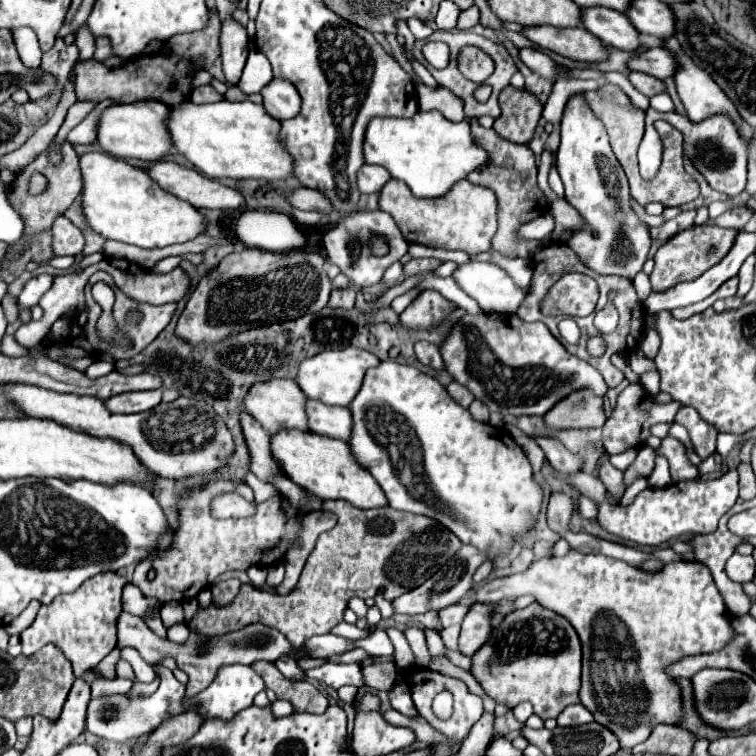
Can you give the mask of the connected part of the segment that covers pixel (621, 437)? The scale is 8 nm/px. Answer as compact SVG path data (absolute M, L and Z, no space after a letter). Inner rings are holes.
M640 382L638 384L628 384L618 396L618 402L616 402L616 408L612 410L612 416L602 426L604 448L610 454L620 454L620 452L624 452L628 448L636 448L636 446L644 444L644 440L650 436L650 426L658 424L658 422L672 422L678 408L680 408L680 404L676 404L676 402L666 402L666 404L656 402L644 390L644 386Z

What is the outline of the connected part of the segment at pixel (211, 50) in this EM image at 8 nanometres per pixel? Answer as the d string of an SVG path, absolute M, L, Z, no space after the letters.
M210 12L208 28L200 32L190 32L190 34L176 34L166 42L168 52L162 54L150 54L150 56L140 56L138 60L132 58L126 62L126 66L110 70L104 64L90 60L90 62L80 62L76 64L76 96L78 100L94 100L102 102L106 98L114 98L116 102L138 102L138 100L160 100L168 108L180 104L182 100L188 100L192 88L192 68L190 62L192 58L206 54L206 70L214 64L214 60L220 56L220 18L216 12Z

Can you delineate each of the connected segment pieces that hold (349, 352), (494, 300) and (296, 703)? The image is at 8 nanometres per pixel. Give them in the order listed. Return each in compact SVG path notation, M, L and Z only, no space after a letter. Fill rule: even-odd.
M354 346L324 350L324 352L318 352L300 362L296 382L308 398L322 400L324 404L348 406L354 400L356 392L360 390L366 368L372 368L376 364L378 364L378 358L372 352L366 352L366 350L360 350Z
M492 262L460 264L452 278L484 312L514 314L522 298L528 294L528 290L518 288L512 278Z
M258 662L252 666L264 680L266 688L274 690L280 700L288 700L294 706L294 712L324 714L328 710L328 698L310 682L286 680L274 664Z

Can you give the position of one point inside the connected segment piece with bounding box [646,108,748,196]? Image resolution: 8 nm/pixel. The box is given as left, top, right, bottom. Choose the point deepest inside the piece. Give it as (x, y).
(715, 146)

